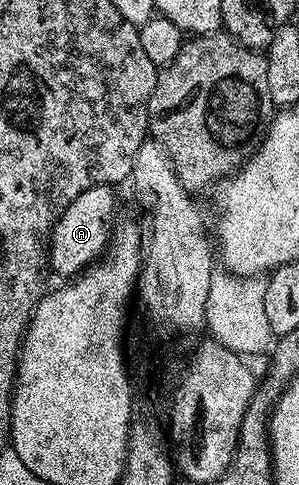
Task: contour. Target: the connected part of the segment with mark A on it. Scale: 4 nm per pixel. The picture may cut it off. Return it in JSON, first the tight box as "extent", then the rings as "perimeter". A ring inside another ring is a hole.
{"extent":[48,185,117,279],"perimeter":[[[96,185],[79,199],[71,202],[63,211],[63,215],[53,224],[53,232],[49,235],[48,248],[53,253],[53,269],[61,279],[72,279],[82,272],[87,266],[91,265],[105,248],[110,248],[111,234],[114,232],[113,212],[117,209],[117,197],[114,186]]]}

